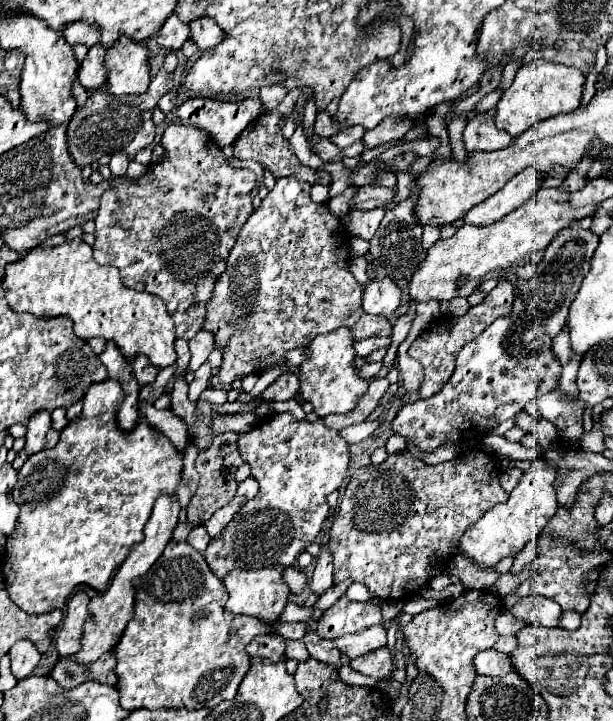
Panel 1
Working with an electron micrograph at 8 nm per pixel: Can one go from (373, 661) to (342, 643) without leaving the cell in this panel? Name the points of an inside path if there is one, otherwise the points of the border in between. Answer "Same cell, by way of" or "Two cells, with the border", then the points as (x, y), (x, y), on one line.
Two cells, with the border (350, 659), (356, 659), (358, 656), (366, 655), (368, 654), (368, 652), (376, 651), (378, 648), (387, 647)

